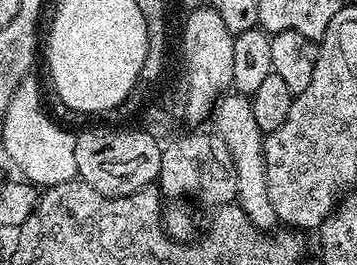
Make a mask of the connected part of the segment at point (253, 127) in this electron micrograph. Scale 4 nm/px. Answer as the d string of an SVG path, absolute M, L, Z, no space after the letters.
M238 93L220 96L212 108L212 121L215 125L214 132L226 145L236 172L238 189L235 201L255 225L266 231L272 230L278 224L278 219L268 195L267 167L264 165L263 153L264 136L254 120L250 100Z

